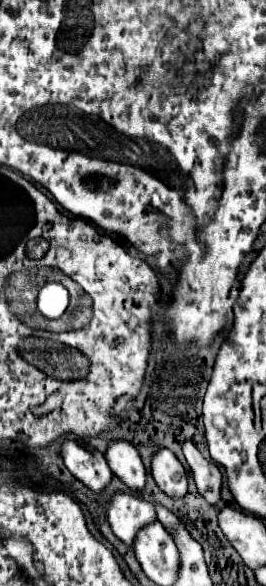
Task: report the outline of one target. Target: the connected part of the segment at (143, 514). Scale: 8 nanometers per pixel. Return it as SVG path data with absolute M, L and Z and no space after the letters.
M115 492L107 502L107 520L113 534L127 546L133 546L135 534L149 522L155 522L153 502L141 498L139 494Z

